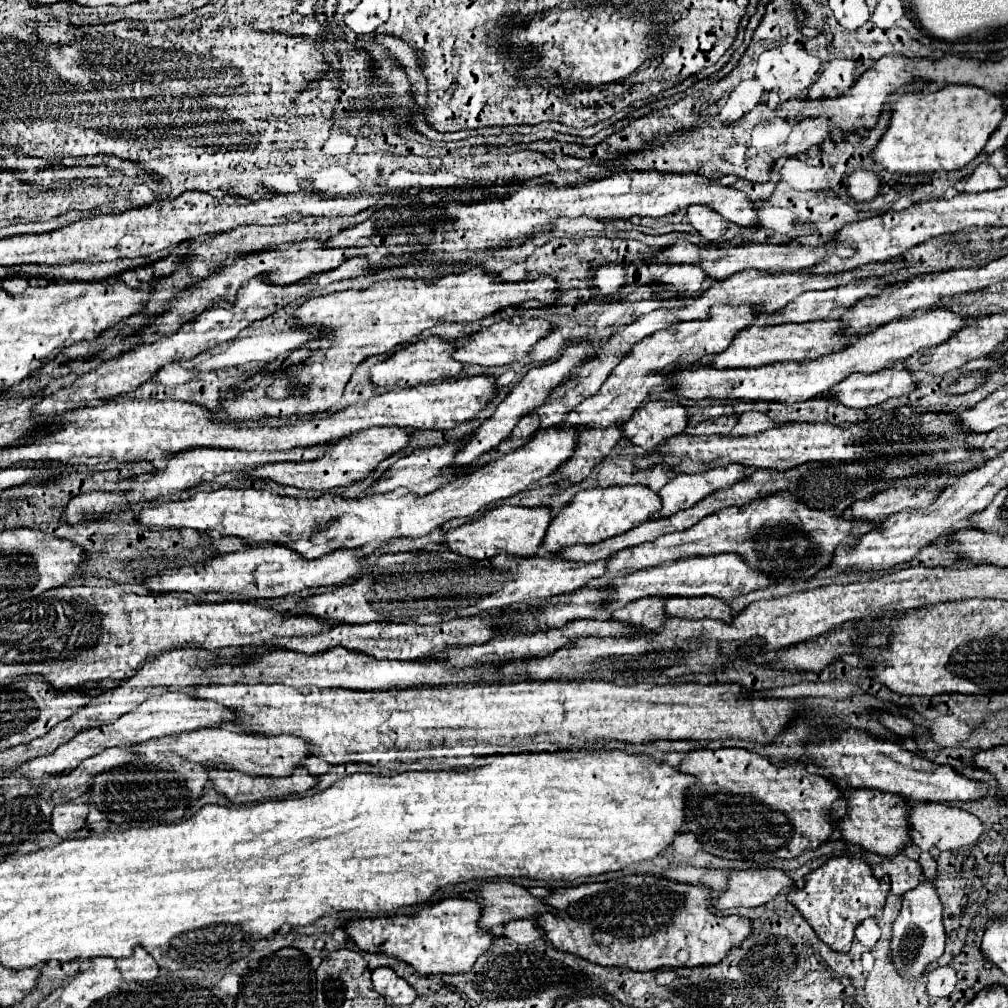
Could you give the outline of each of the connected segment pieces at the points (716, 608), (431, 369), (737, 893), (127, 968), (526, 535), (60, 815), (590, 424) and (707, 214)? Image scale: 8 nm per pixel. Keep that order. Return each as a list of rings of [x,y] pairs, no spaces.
[[[668,596],[664,598],[664,608],[668,616],[676,618],[688,618],[688,620],[704,620],[704,618],[714,618],[714,620],[732,620],[732,610],[724,600],[714,600],[712,596],[702,596],[702,598],[676,598]]]
[[[430,336],[426,340],[420,340],[416,344],[410,344],[404,350],[394,352],[388,360],[376,364],[370,372],[370,378],[374,384],[378,384],[384,390],[398,390],[398,388],[408,388],[414,384],[430,384],[430,382],[442,382],[442,380],[452,380],[462,372],[462,362],[452,360],[456,342],[444,340],[438,336]]]
[[[758,868],[758,870],[734,870],[730,872],[728,890],[716,900],[716,908],[734,906],[762,906],[778,896],[782,888],[792,886],[784,870],[778,868]]]
[[[136,946],[130,958],[116,960],[116,966],[122,972],[124,982],[150,982],[158,976],[158,964],[142,946]]]
[[[498,506],[494,510],[488,510],[480,520],[468,522],[460,528],[454,528],[446,534],[444,542],[450,550],[474,558],[484,560],[502,552],[508,552],[512,556],[530,558],[536,556],[538,548],[542,546],[542,540],[546,536],[546,530],[552,522],[552,508],[550,506],[538,506],[538,508],[516,508],[516,506]]]
[[[66,802],[58,804],[52,812],[52,830],[66,838],[70,832],[76,832],[84,826],[88,814],[88,804],[76,804],[76,802]]]
[[[738,302],[716,304],[712,306],[708,320],[692,320],[686,324],[674,324],[672,328],[658,330],[654,332],[654,336],[635,344],[630,354],[612,370],[612,374],[602,384],[602,388],[594,396],[578,404],[566,416],[566,426],[584,426],[586,434],[580,436],[574,456],[560,468],[556,476],[556,482],[560,484],[560,488],[566,488],[570,484],[584,480],[590,474],[592,466],[610,454],[610,450],[622,438],[620,426],[634,414],[634,410],[642,406],[644,398],[650,394],[654,386],[668,382],[670,372],[662,372],[660,368],[668,364],[682,366],[682,364],[700,362],[708,354],[718,354],[726,350],[734,338],[734,332],[740,332],[742,328],[750,326],[756,314],[758,314],[758,308],[752,308],[748,304],[738,304]]]
[[[688,206],[686,218],[710,242],[718,240],[728,228],[728,222],[718,212],[710,210],[706,206]]]

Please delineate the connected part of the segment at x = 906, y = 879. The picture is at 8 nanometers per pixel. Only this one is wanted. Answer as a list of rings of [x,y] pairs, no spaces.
[[[898,854],[898,856],[892,856],[892,858],[884,860],[882,864],[878,864],[876,876],[878,878],[888,876],[890,884],[892,884],[892,892],[902,896],[922,882],[922,868],[916,860],[910,860],[904,854]]]

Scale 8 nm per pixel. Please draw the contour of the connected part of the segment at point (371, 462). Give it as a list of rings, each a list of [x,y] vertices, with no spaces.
[[[376,426],[376,428],[368,428],[368,430],[360,430],[354,434],[344,436],[342,440],[338,440],[334,444],[334,448],[326,454],[322,454],[318,460],[310,460],[310,462],[278,462],[278,464],[266,464],[260,466],[252,472],[246,472],[248,476],[260,478],[260,480],[274,480],[278,484],[286,484],[286,486],[296,486],[296,488],[304,488],[304,490],[330,490],[336,486],[348,486],[356,480],[362,480],[368,476],[368,472],[372,472],[384,458],[392,456],[394,452],[402,450],[404,446],[408,446],[410,442],[410,432],[402,430],[402,428],[390,428],[390,426]]]

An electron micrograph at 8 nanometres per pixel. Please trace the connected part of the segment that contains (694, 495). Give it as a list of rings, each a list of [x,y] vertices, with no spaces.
[[[728,464],[724,468],[712,468],[698,474],[678,474],[658,492],[658,496],[662,498],[662,510],[654,514],[654,518],[670,516],[682,508],[690,508],[710,492],[730,488],[730,484],[736,484],[744,478],[746,468],[740,464]]]

